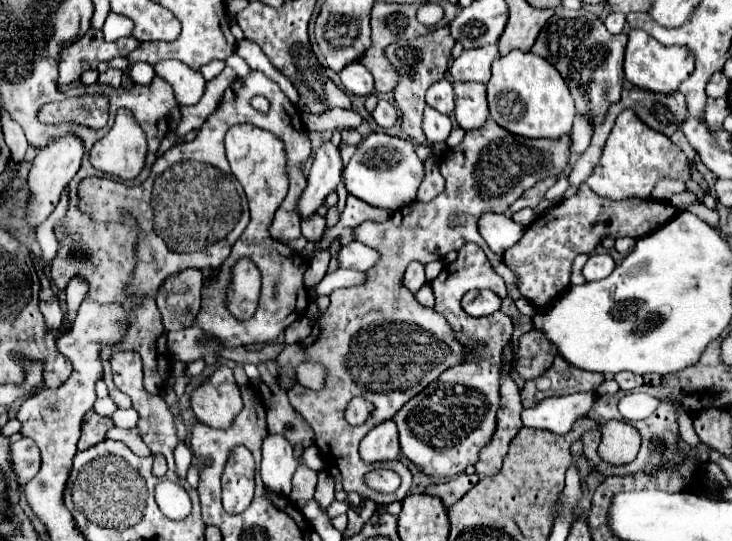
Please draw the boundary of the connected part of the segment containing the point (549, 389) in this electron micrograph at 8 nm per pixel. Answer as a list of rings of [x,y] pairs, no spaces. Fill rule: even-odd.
[[[556,356],[548,372],[524,384],[522,406],[532,408],[550,396],[566,396],[572,392],[596,392],[602,382],[602,374],[576,370],[574,366],[568,366],[568,362],[564,362],[560,356]]]

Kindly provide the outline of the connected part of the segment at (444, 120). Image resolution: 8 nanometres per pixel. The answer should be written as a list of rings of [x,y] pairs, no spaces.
[[[426,106],[424,108],[424,120],[422,120],[422,130],[428,138],[430,144],[434,142],[446,142],[450,130],[452,130],[452,122],[446,114],[440,114],[438,110]]]

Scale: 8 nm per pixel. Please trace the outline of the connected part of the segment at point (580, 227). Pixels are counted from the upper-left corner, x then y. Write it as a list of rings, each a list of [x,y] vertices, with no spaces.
[[[580,184],[576,196],[552,206],[526,228],[522,240],[504,252],[504,264],[518,276],[518,292],[536,308],[542,308],[568,288],[570,266],[578,254],[592,252],[604,236],[618,238],[624,232],[624,236],[634,240],[644,238],[674,218],[676,212],[672,204],[658,200],[648,202],[648,198],[644,202],[614,202],[594,194],[586,184]]]

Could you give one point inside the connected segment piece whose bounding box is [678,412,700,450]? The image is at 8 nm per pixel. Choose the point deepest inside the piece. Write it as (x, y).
(687, 432)

